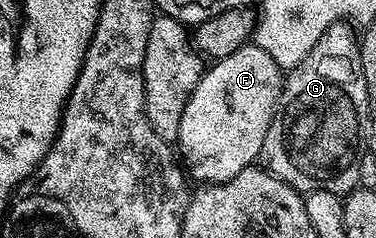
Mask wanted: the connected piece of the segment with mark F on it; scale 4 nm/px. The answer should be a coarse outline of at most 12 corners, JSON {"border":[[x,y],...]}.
{"border":[[253,43],[180,115],[181,164],[222,185],[259,160],[284,70]]}

